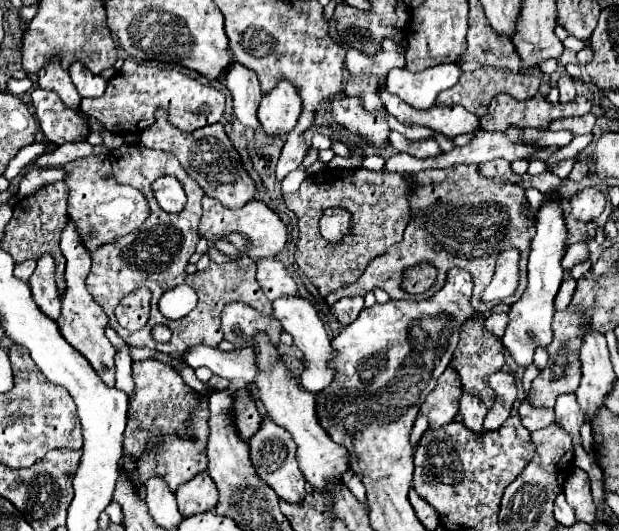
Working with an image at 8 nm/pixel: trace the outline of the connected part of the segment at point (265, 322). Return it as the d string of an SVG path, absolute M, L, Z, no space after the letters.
M229 302L221 312L221 330L225 334L225 340L233 342L235 348L245 348L253 344L253 334L257 330L265 330L271 338L271 342L277 346L279 336L283 332L281 324L273 316L257 314L251 306L245 306L243 302Z

